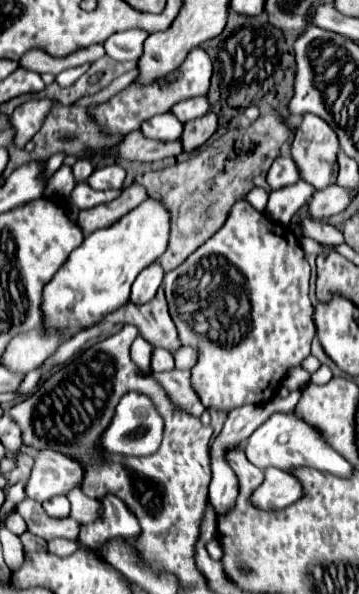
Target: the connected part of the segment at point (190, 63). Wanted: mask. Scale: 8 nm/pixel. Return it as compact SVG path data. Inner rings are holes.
M193 48L187 54L181 68L177 68L177 72L173 72L167 80L161 80L155 86L143 86L143 88L137 86L137 84L131 84L125 90L121 90L119 94L115 94L111 100L107 100L105 104L99 104L99 106L91 108L91 114L109 132L127 134L131 130L139 130L143 120L147 120L151 116L157 116L157 114L169 112L169 108L173 104L181 102L181 100L195 98L195 96L205 96L207 90L209 90L209 78L211 78L209 54L203 48Z

